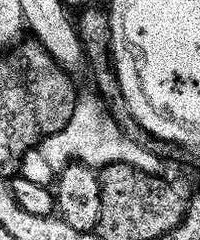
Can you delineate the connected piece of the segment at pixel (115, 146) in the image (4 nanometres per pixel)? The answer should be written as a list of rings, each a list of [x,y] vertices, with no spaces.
[[[95,93],[92,94],[86,95],[85,98],[84,95],[77,97],[74,116],[70,116],[66,128],[51,134],[40,143],[38,148],[30,149],[23,154],[18,167],[22,178],[31,180],[34,184],[51,185],[56,172],[63,170],[69,160],[82,162],[85,166],[93,168],[99,168],[111,162],[125,162],[151,174],[161,169],[159,167],[162,165],[161,159],[152,151],[144,149],[139,141],[131,142],[116,127],[117,119],[109,113],[103,101]]]

